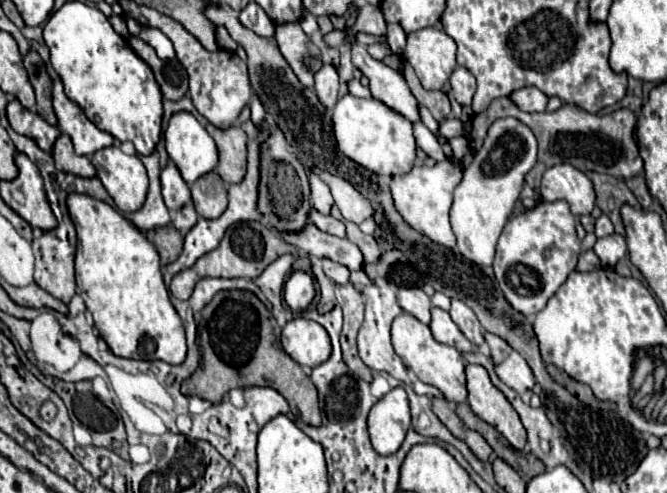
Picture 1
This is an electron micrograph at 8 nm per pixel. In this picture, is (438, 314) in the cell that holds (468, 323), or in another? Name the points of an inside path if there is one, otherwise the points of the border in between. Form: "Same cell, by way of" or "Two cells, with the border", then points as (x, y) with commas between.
Two cells, with the border (449, 312), (451, 319), (459, 326), (461, 333), (474, 346), (479, 348)

